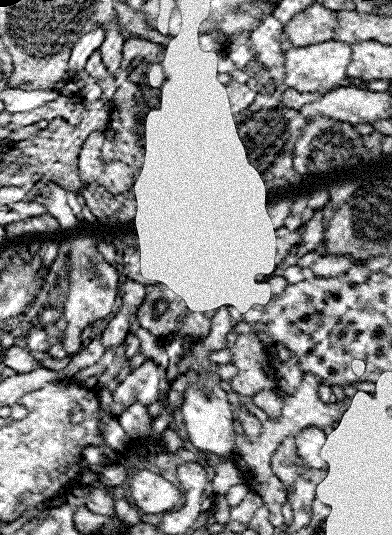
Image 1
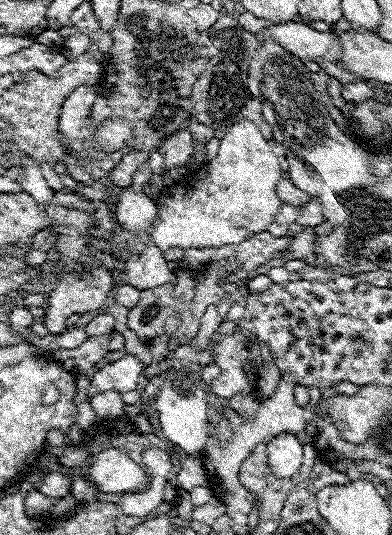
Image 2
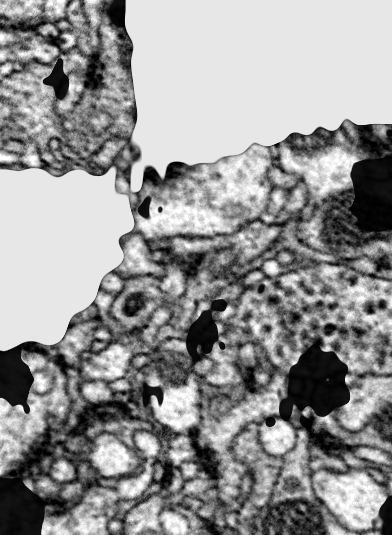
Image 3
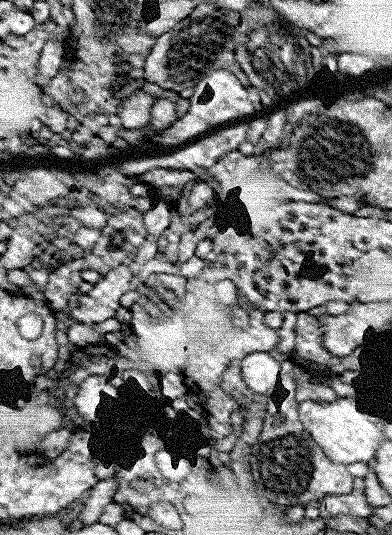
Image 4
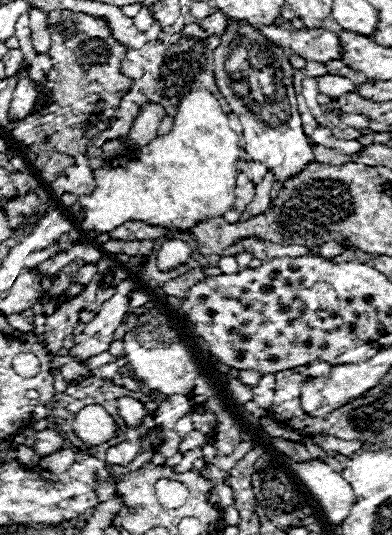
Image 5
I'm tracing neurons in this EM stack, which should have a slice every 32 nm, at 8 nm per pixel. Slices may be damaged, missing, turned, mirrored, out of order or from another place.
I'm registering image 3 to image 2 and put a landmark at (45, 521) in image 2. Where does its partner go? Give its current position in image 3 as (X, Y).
(55, 505)

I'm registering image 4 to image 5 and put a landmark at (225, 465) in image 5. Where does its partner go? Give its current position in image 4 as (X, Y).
(223, 447)

